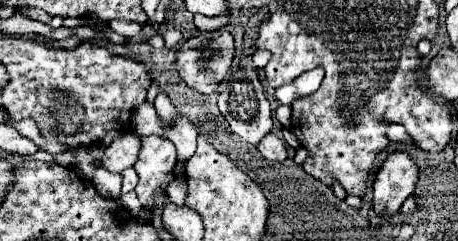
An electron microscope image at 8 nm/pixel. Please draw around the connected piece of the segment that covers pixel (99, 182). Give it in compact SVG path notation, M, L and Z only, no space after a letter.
M101 166L95 168L95 176L93 176L93 186L97 188L97 192L105 198L119 198L119 190L121 190L121 174L113 174L113 172L105 172Z

